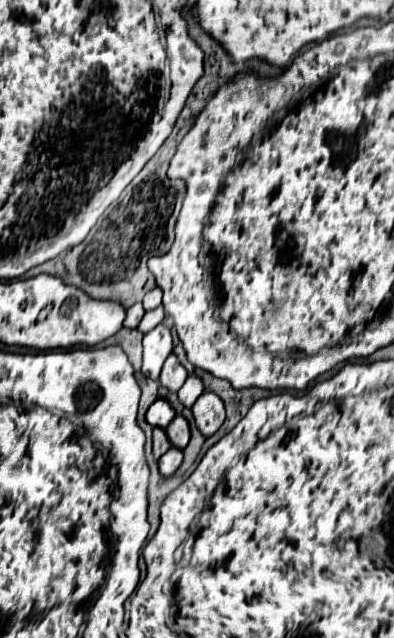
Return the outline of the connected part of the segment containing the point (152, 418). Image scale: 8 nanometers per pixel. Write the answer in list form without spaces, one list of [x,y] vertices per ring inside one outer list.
[[[157,398],[149,410],[147,410],[147,422],[151,426],[157,426],[157,428],[167,428],[169,422],[175,418],[175,410],[171,408],[171,404],[163,398]]]

